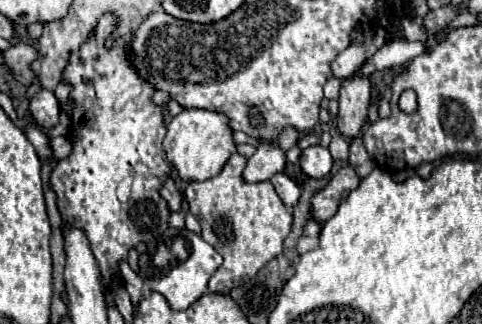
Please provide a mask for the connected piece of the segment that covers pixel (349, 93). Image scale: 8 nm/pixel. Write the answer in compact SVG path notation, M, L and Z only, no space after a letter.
M351 76L345 80L339 96L339 114L337 114L337 130L347 136L359 136L361 128L367 122L367 110L371 102L371 84L367 78Z

